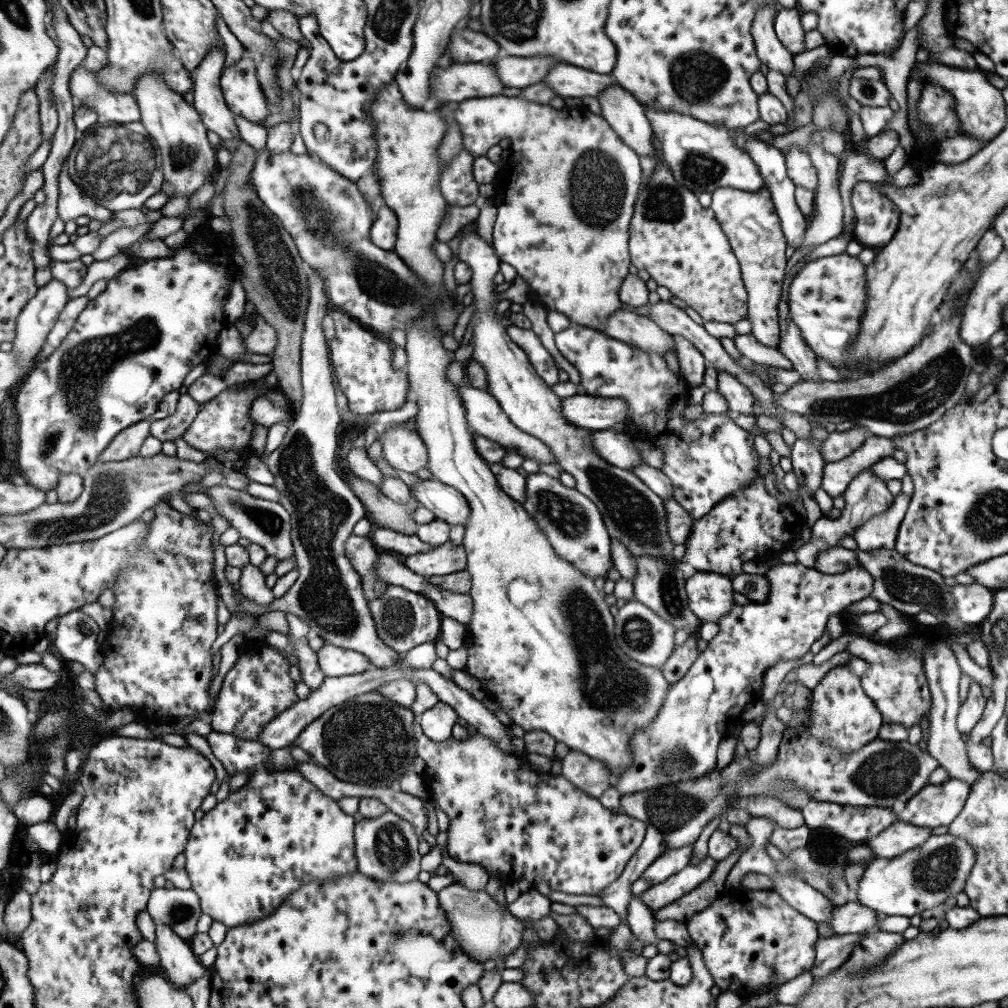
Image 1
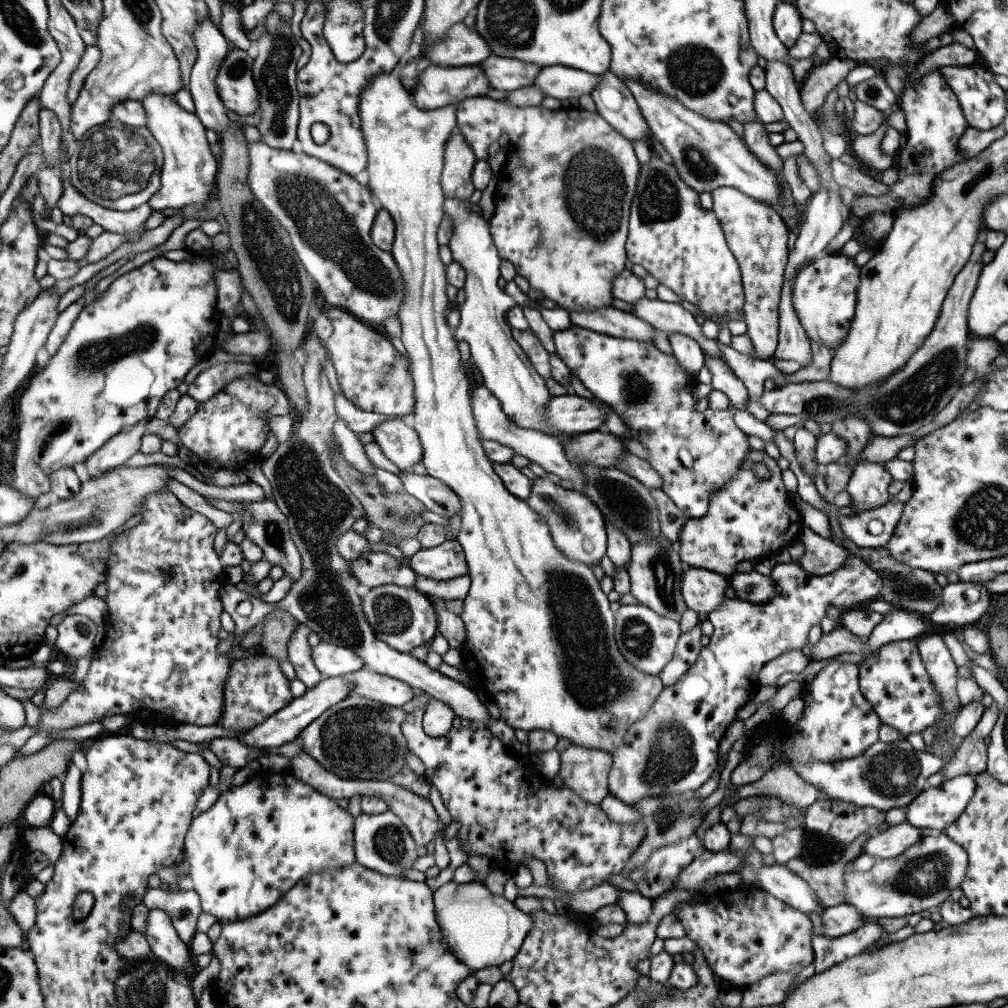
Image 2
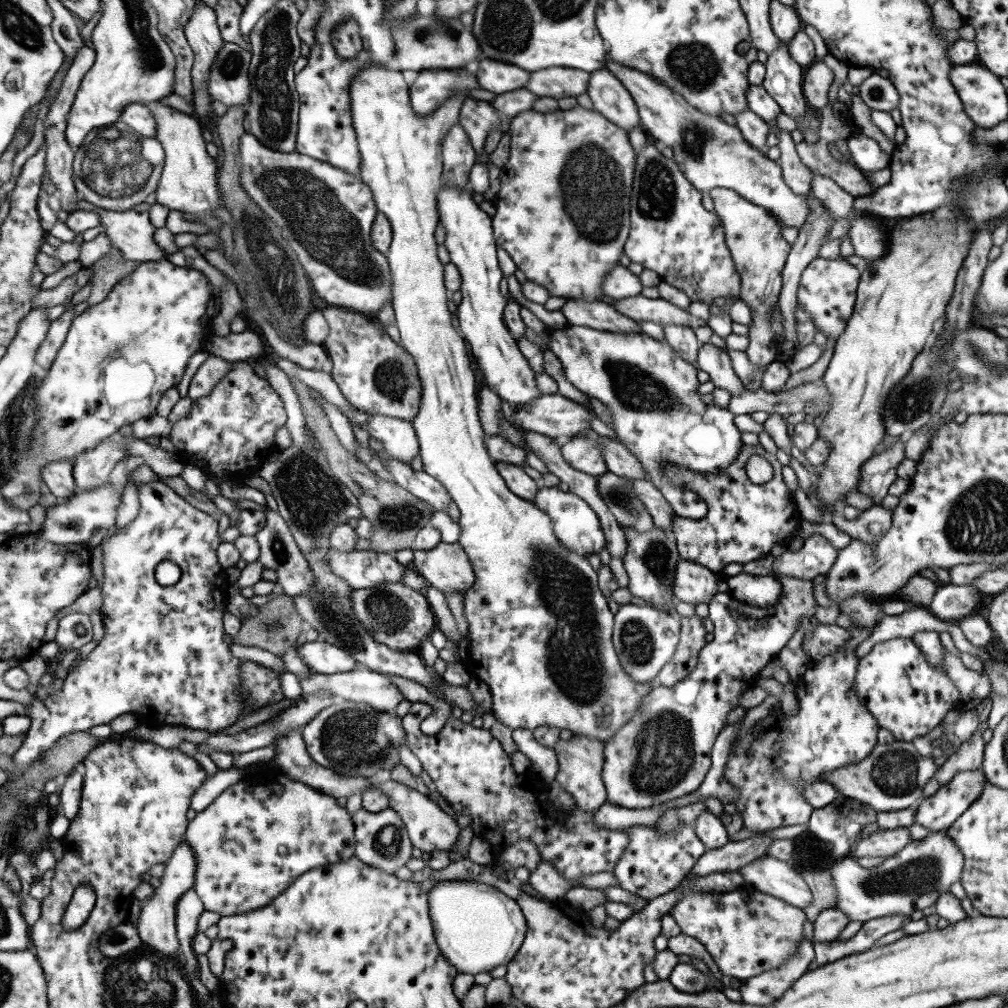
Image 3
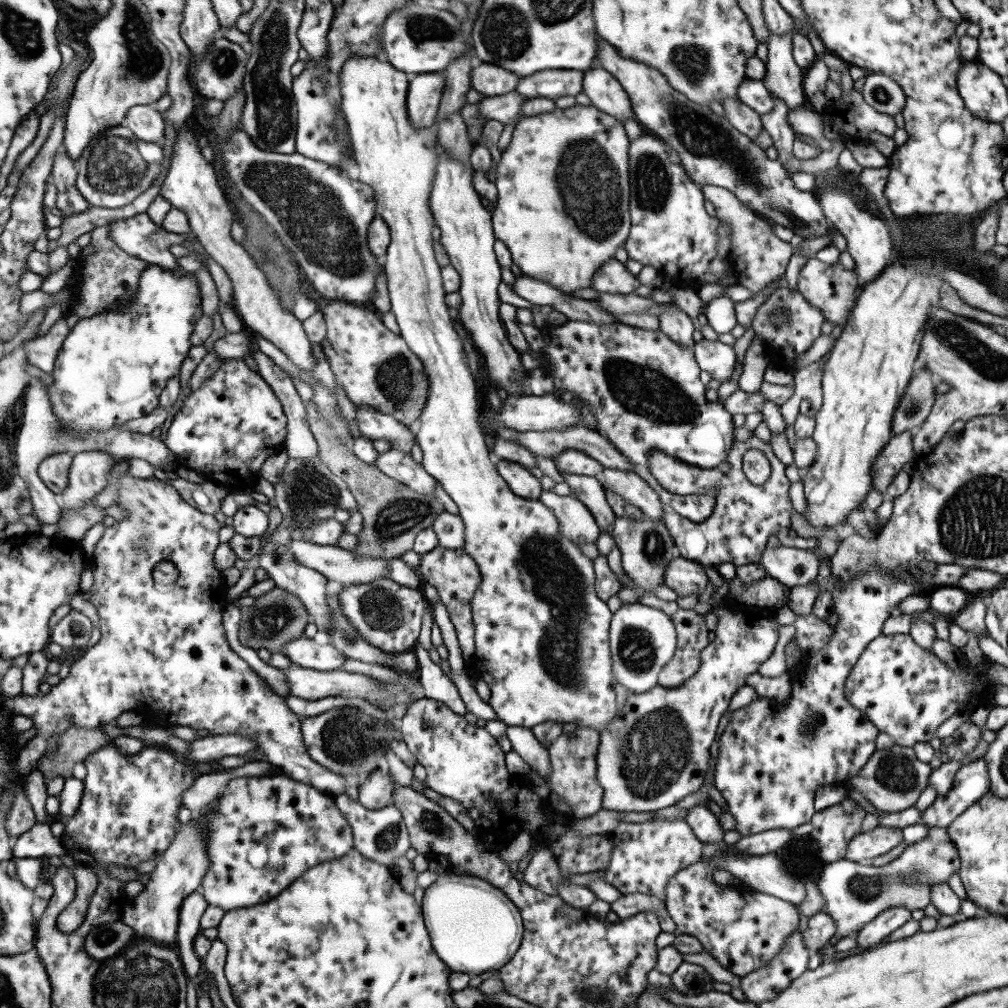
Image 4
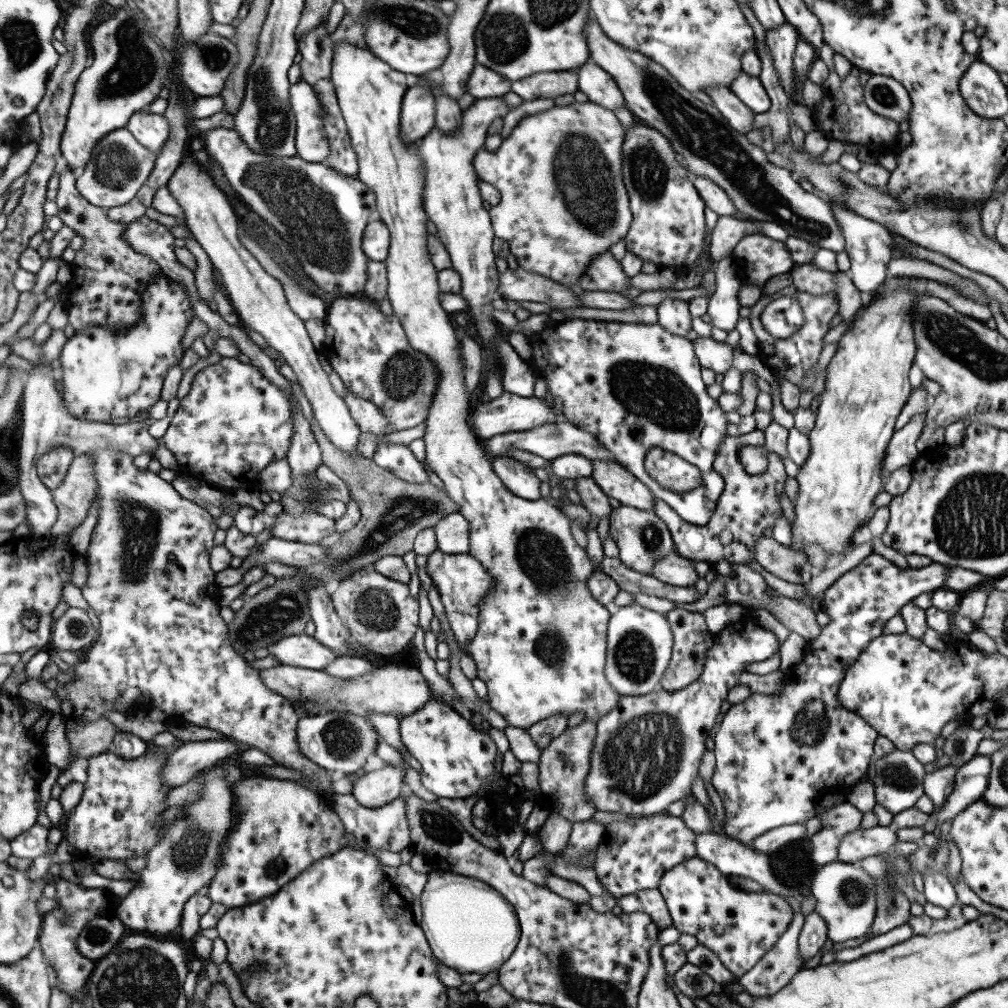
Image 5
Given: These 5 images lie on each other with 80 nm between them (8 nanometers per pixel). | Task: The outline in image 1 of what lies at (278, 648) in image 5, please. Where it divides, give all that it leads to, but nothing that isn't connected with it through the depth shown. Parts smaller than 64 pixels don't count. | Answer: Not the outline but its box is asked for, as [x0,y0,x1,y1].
[316,643,370,677]

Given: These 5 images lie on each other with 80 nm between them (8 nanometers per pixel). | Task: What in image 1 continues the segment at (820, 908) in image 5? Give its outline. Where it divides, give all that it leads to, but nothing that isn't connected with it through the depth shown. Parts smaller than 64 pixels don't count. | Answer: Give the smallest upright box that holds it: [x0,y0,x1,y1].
[852,832,973,918]

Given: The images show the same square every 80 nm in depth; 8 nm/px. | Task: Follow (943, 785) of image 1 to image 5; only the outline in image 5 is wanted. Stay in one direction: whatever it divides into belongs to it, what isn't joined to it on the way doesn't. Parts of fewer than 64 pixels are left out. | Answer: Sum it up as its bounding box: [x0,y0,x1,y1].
[929,755,990,828]

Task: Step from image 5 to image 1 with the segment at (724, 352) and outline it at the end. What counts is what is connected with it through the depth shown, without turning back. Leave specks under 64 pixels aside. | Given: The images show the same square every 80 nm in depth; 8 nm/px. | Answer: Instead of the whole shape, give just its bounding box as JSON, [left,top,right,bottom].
[716,370,753,416]

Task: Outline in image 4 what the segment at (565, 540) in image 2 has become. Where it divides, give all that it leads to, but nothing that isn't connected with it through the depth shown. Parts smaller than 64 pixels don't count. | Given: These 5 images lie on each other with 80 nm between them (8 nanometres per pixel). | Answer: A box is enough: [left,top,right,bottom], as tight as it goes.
[538,491,599,544]

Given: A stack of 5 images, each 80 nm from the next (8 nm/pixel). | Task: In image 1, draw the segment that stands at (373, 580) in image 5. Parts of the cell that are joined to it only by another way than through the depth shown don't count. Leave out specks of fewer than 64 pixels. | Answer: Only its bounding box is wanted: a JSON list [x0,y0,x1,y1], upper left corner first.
[367,585,441,654]

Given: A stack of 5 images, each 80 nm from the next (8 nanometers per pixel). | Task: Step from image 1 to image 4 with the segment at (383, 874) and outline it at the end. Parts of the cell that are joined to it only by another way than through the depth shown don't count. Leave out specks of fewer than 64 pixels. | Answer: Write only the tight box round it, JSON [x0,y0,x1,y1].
[333,793,410,870]

